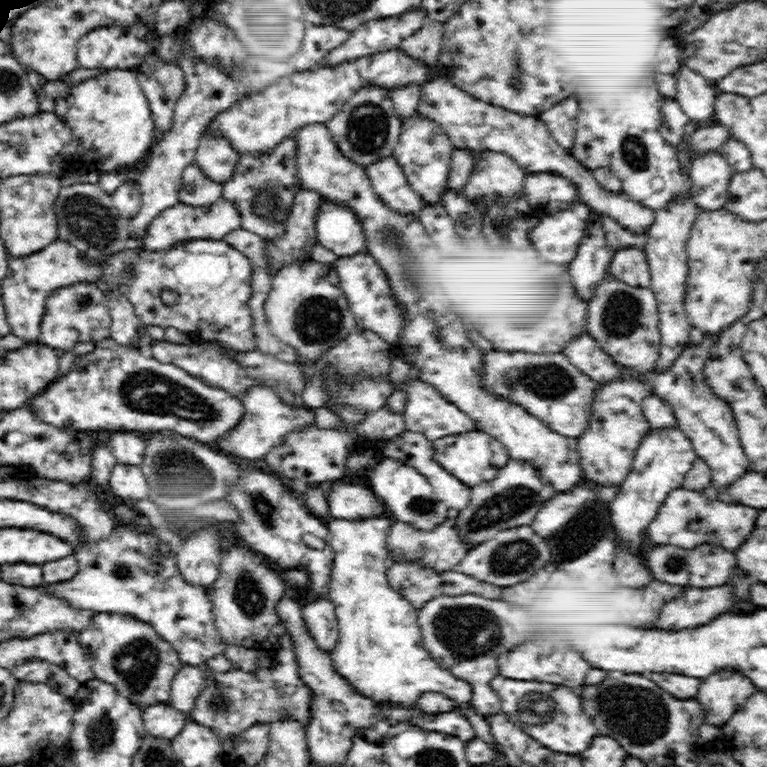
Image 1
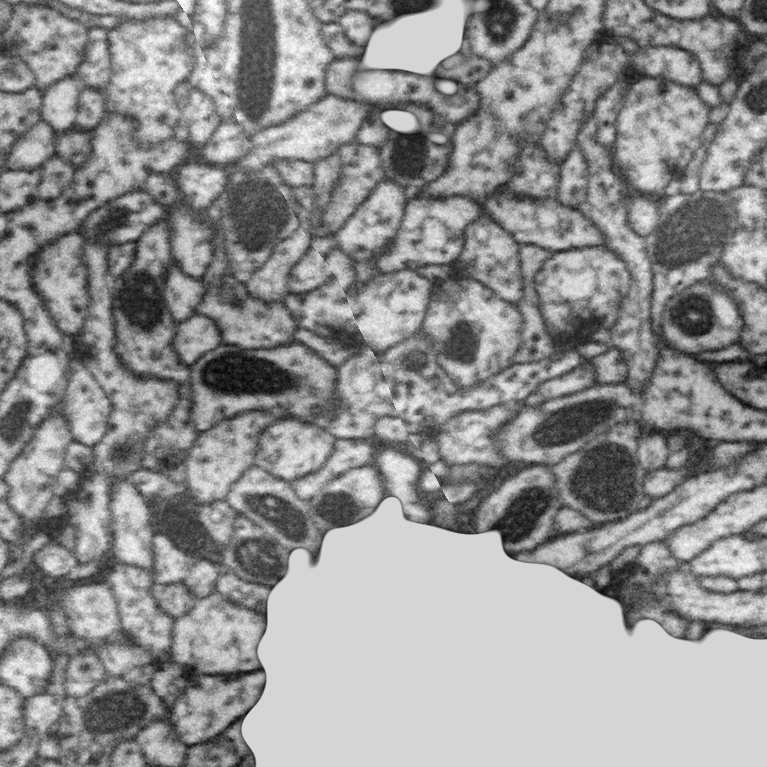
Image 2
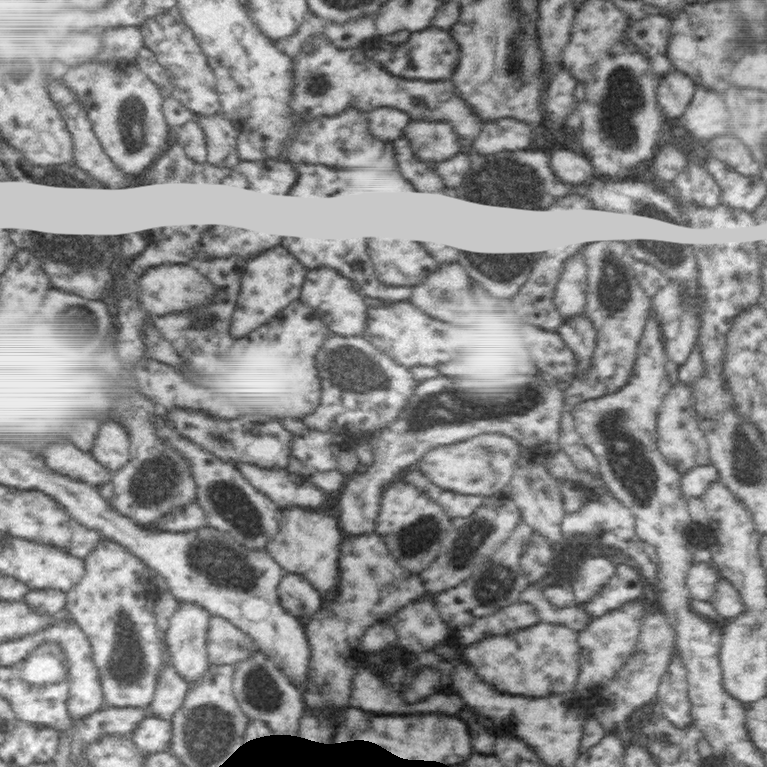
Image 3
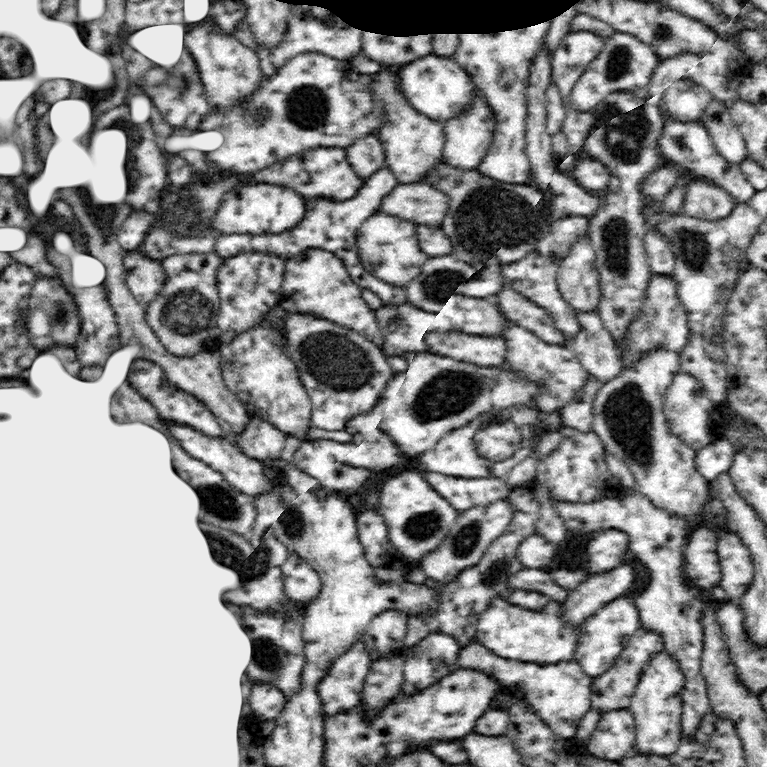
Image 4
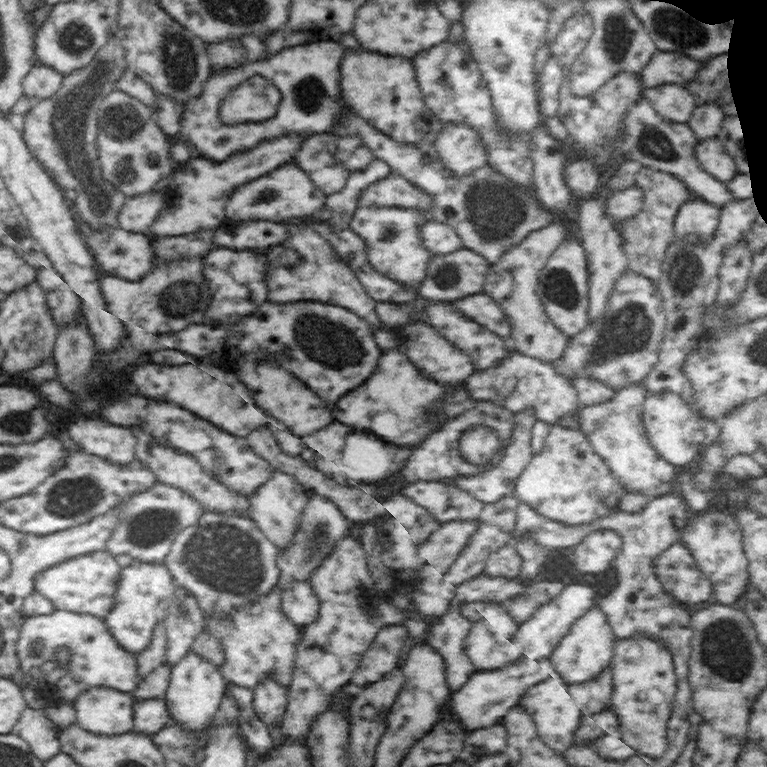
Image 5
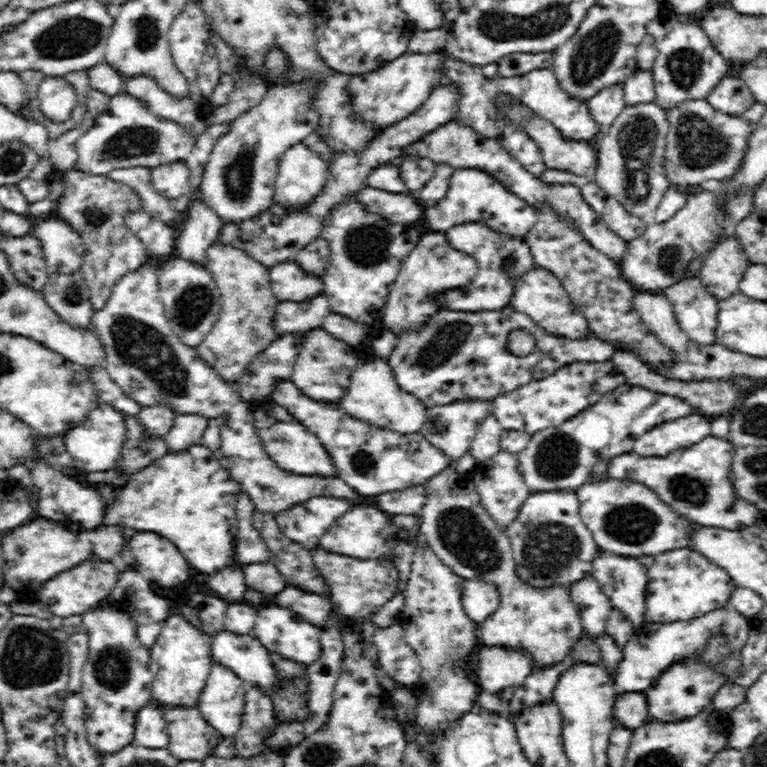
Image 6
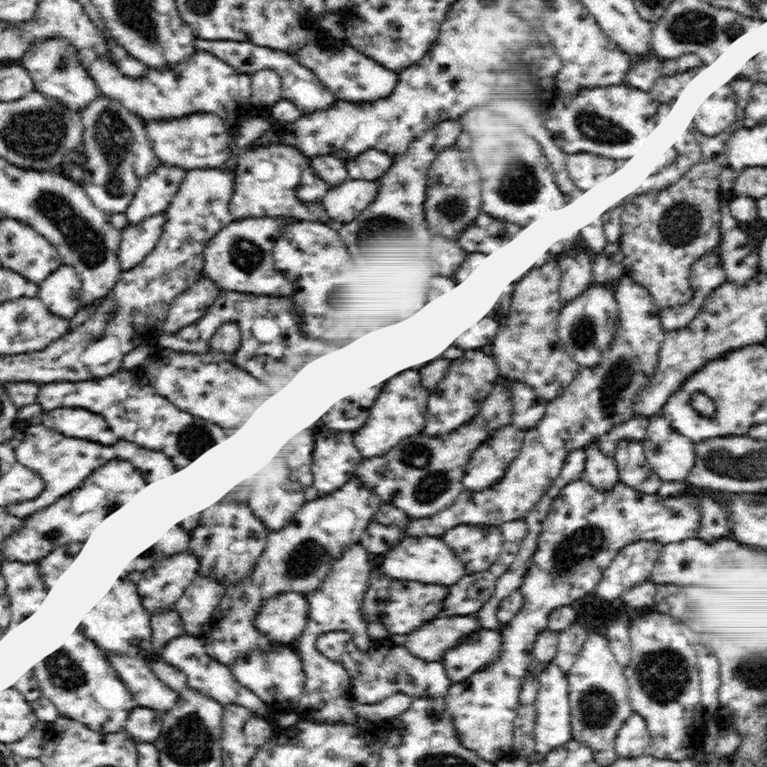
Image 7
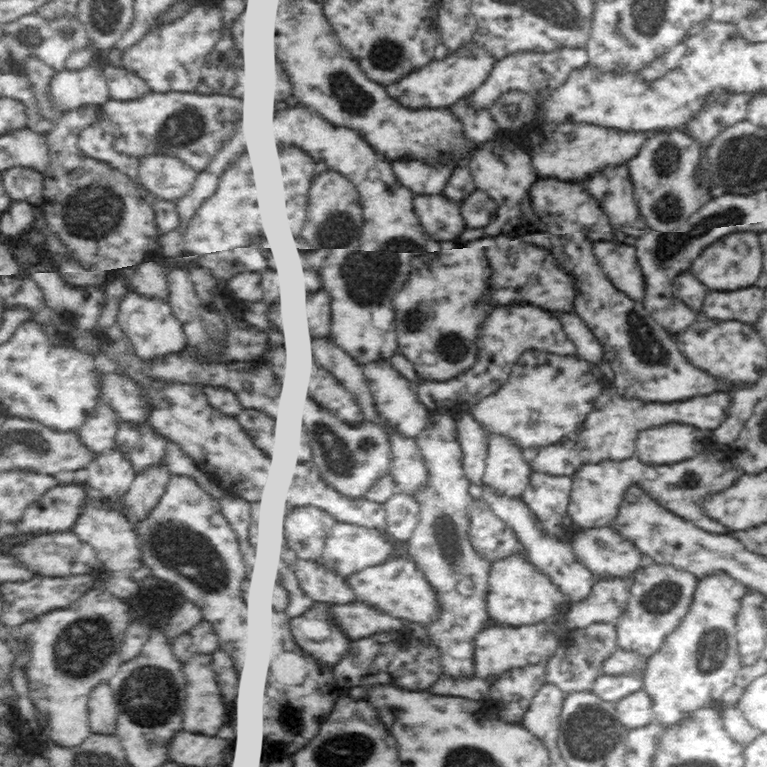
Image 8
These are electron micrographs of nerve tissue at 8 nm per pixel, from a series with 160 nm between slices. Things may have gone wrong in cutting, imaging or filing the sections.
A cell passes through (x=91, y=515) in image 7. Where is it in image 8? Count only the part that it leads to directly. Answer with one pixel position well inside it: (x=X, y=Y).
(x=669, y=540)

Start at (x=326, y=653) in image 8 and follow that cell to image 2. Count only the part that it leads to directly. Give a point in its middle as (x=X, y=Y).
(x=215, y=638)

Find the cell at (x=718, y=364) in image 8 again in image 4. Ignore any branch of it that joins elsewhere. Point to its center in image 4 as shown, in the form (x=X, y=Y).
(x=3, y=349)

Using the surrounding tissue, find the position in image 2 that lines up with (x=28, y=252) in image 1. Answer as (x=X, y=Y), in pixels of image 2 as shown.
(x=743, y=260)

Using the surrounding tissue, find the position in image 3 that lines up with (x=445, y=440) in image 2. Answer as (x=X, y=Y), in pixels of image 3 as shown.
(x=326, y=443)

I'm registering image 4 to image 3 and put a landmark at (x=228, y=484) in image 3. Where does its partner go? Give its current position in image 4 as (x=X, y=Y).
(x=219, y=484)

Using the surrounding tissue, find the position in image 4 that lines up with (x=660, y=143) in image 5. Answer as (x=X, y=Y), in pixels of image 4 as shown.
(x=677, y=140)

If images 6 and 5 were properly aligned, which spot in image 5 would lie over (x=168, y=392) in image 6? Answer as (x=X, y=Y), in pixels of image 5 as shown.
(x=590, y=385)

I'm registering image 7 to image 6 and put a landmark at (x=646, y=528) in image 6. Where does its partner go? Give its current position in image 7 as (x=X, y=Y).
(x=105, y=510)

